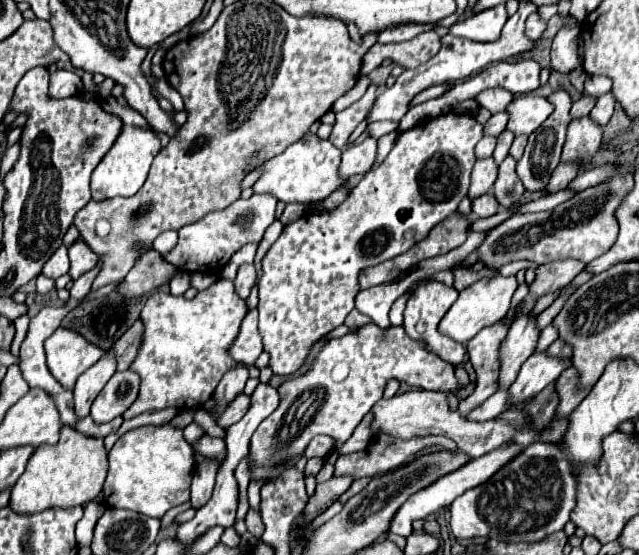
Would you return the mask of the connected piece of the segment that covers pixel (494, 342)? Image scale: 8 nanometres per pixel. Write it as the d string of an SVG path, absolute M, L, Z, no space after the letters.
M522 304L516 306L514 316L508 318L504 316L498 324L492 324L488 328L482 328L470 342L468 342L468 354L470 354L470 362L476 370L476 390L472 396L468 396L466 400L462 400L462 404L458 406L460 414L466 416L474 406L482 404L488 396L492 396L500 384L496 384L498 374L500 374L500 344L504 342L504 336L508 334L508 328L512 324L512 320L516 318L518 310Z

